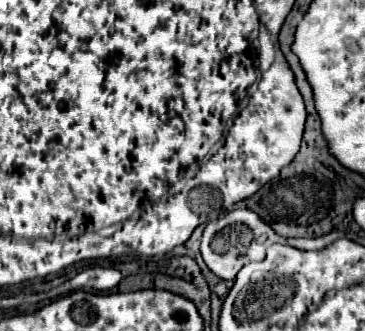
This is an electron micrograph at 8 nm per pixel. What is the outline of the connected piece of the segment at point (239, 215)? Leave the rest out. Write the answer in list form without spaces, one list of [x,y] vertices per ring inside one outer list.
[[[232,210],[226,216],[206,224],[202,242],[200,242],[200,254],[206,262],[206,266],[224,280],[234,280],[238,270],[244,268],[250,262],[258,262],[264,258],[264,252],[272,244],[288,244],[302,250],[316,250],[316,238],[282,238],[278,236],[258,214],[252,210]]]

